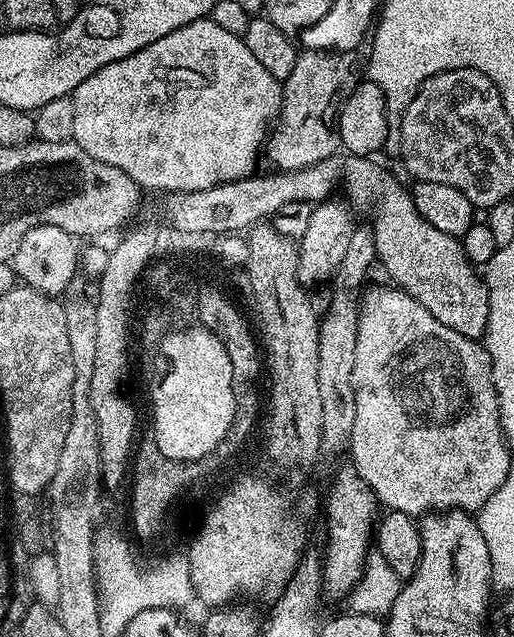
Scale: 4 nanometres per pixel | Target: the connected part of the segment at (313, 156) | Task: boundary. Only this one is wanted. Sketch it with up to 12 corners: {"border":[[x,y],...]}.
{"border":[[304,49],[265,143],[278,171],[338,153],[356,51]]}

